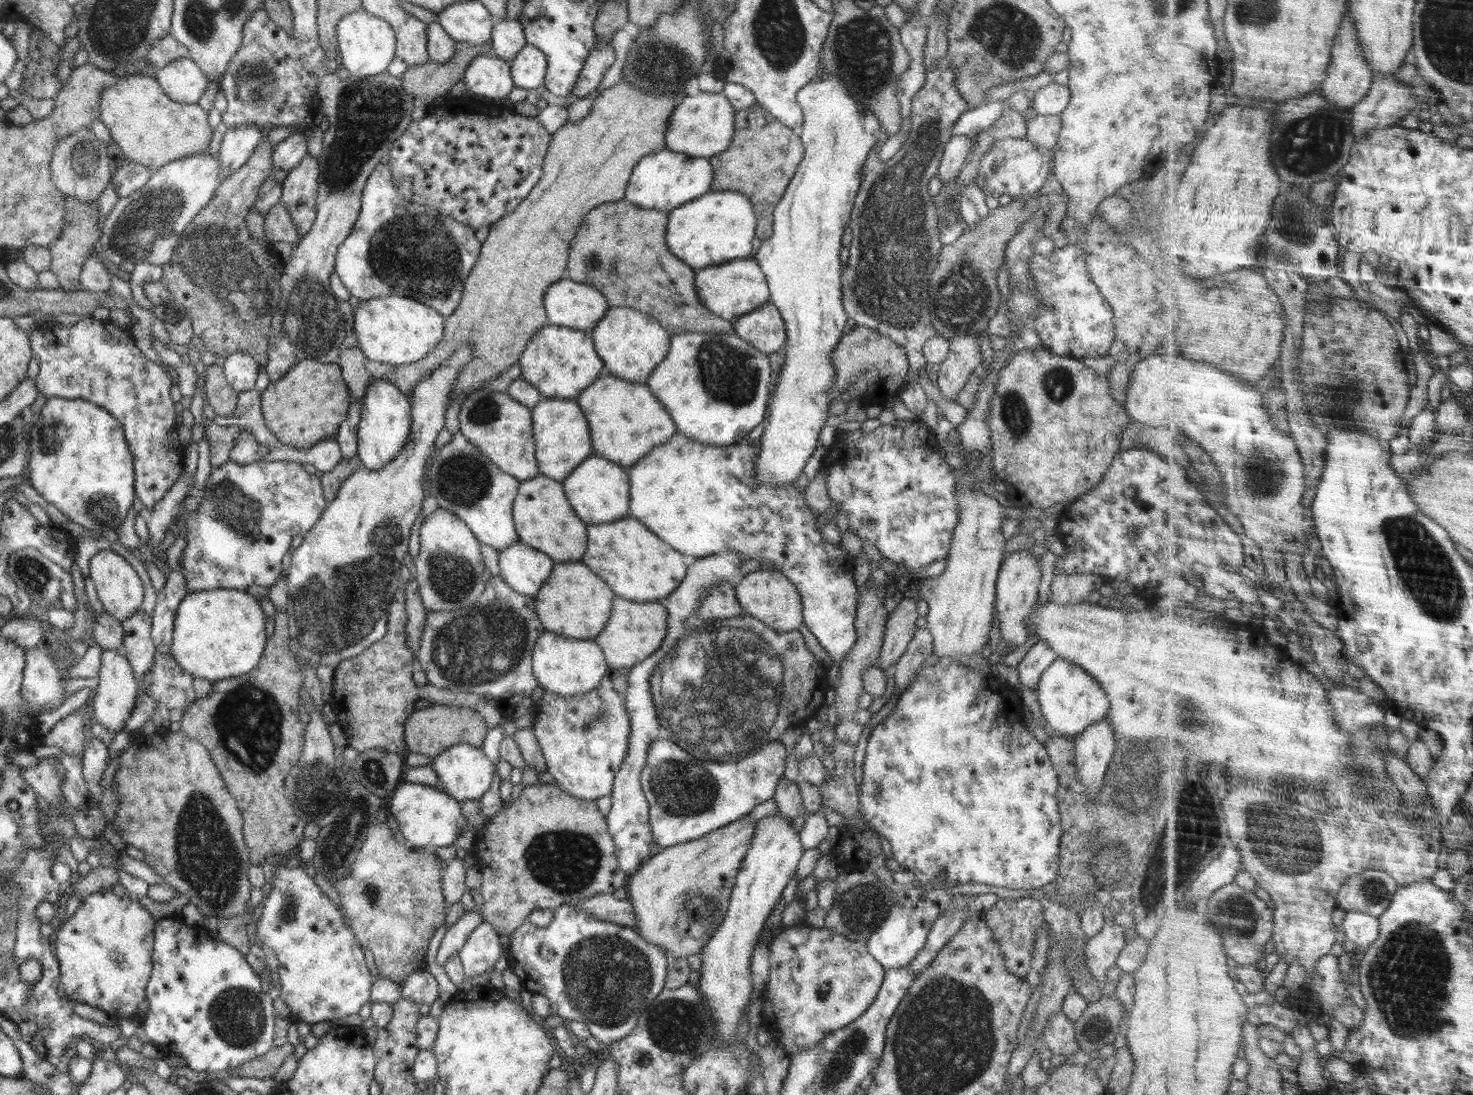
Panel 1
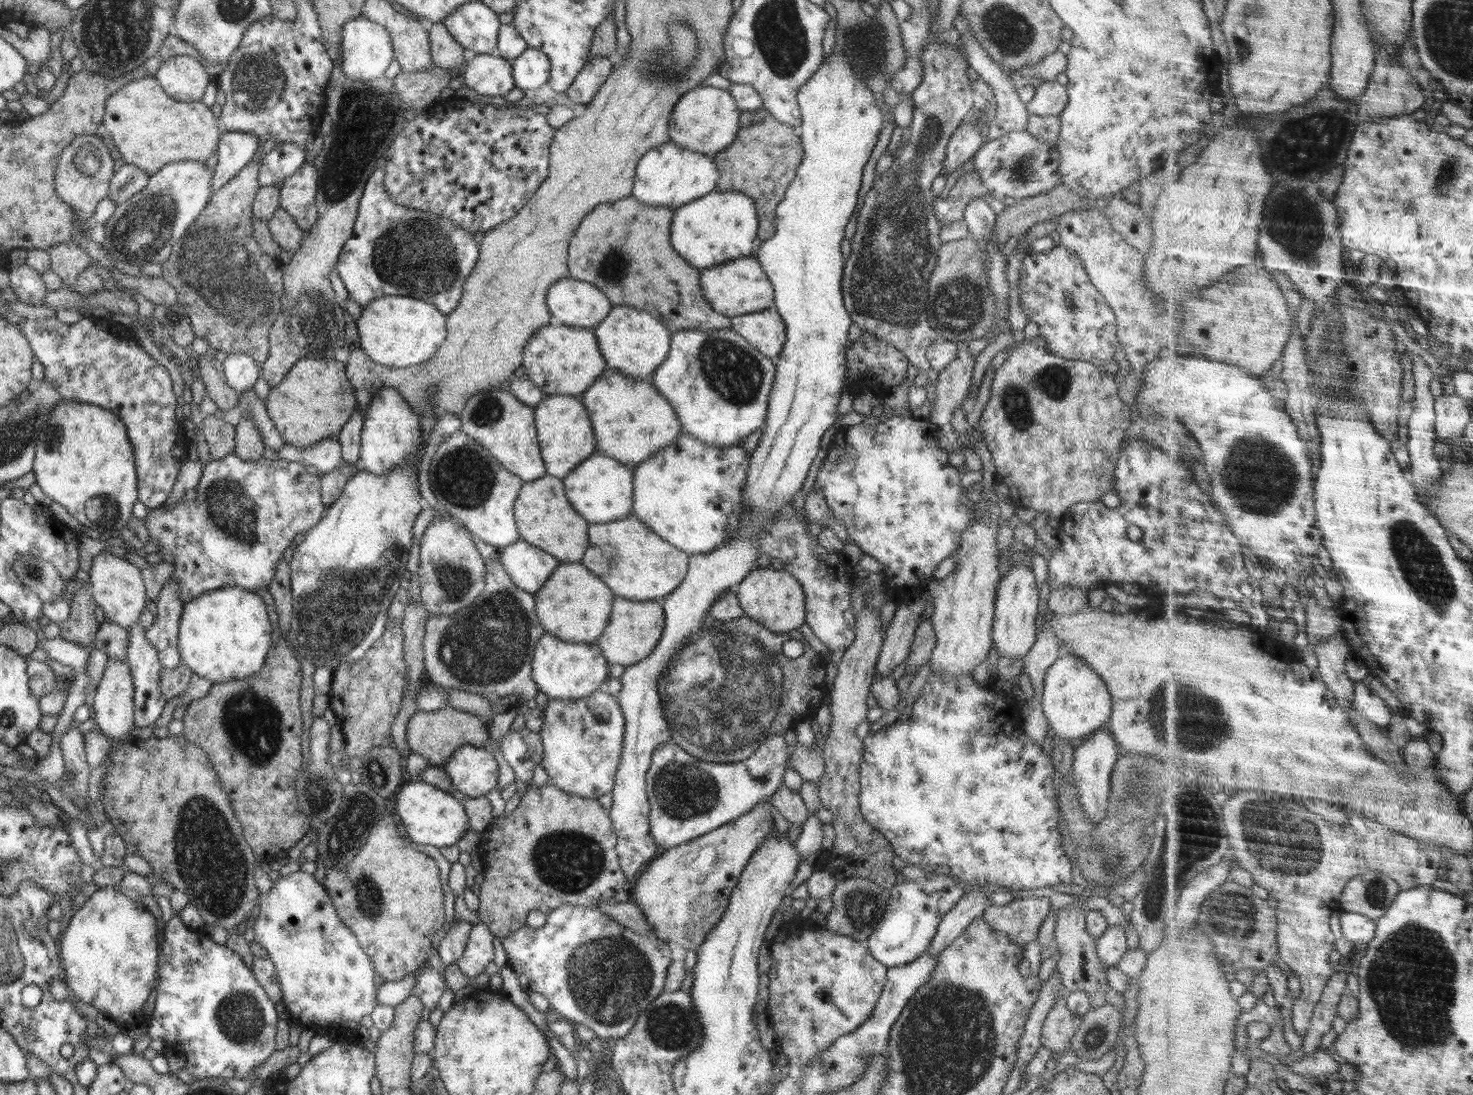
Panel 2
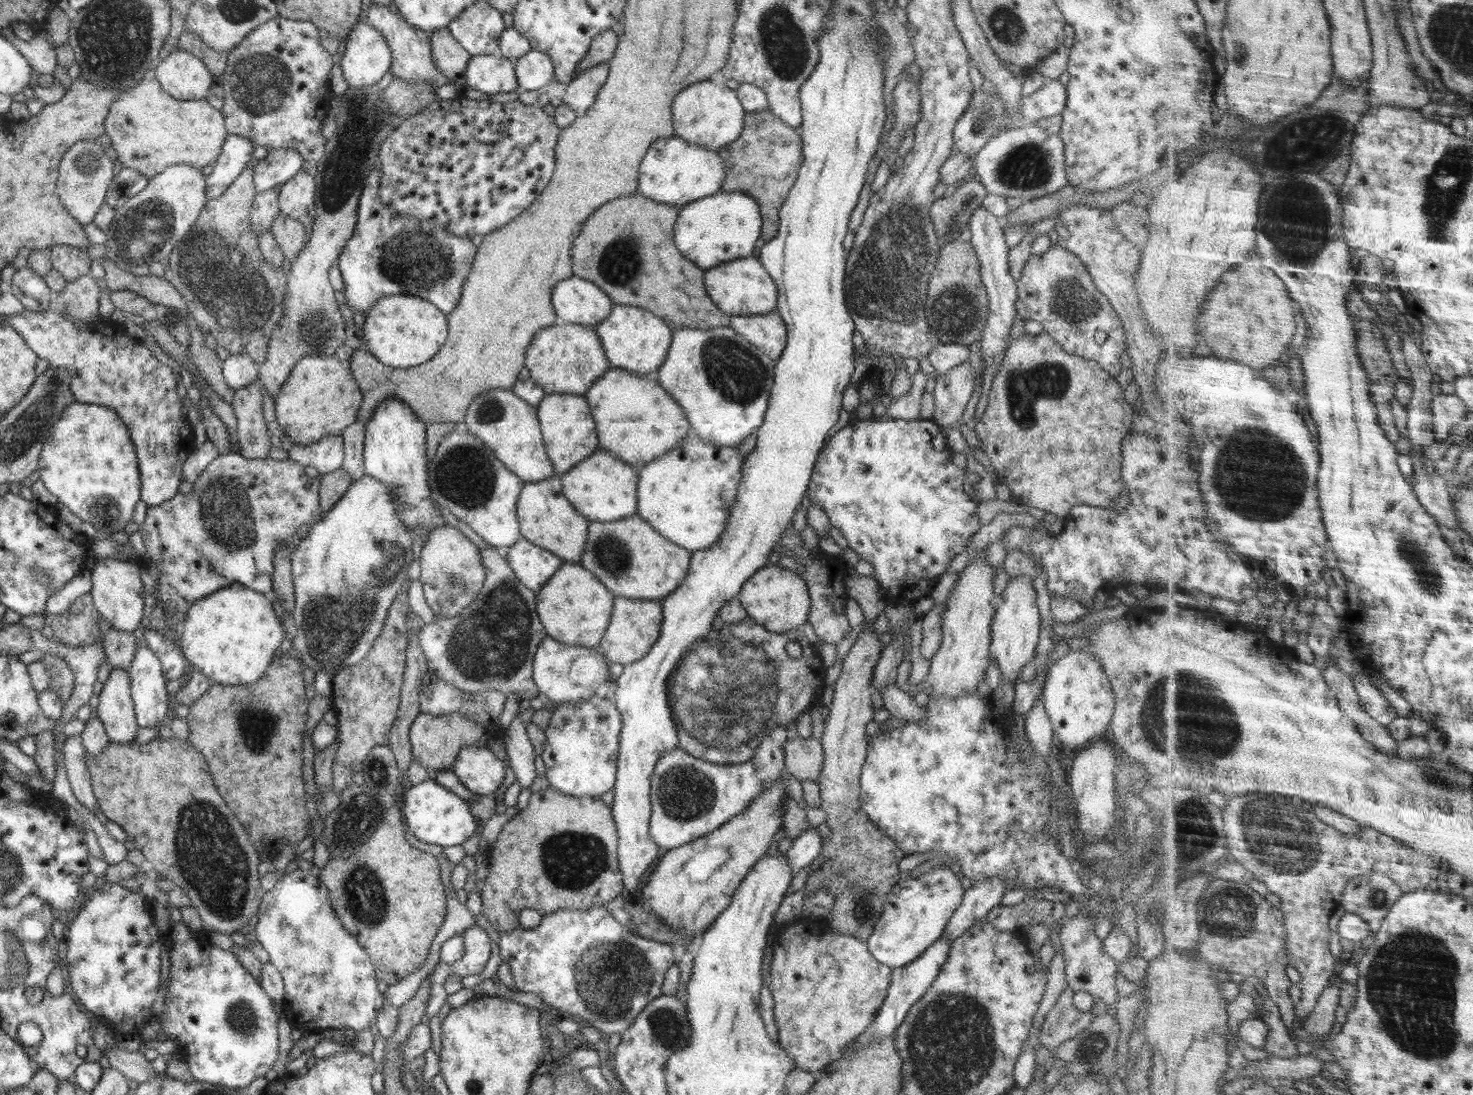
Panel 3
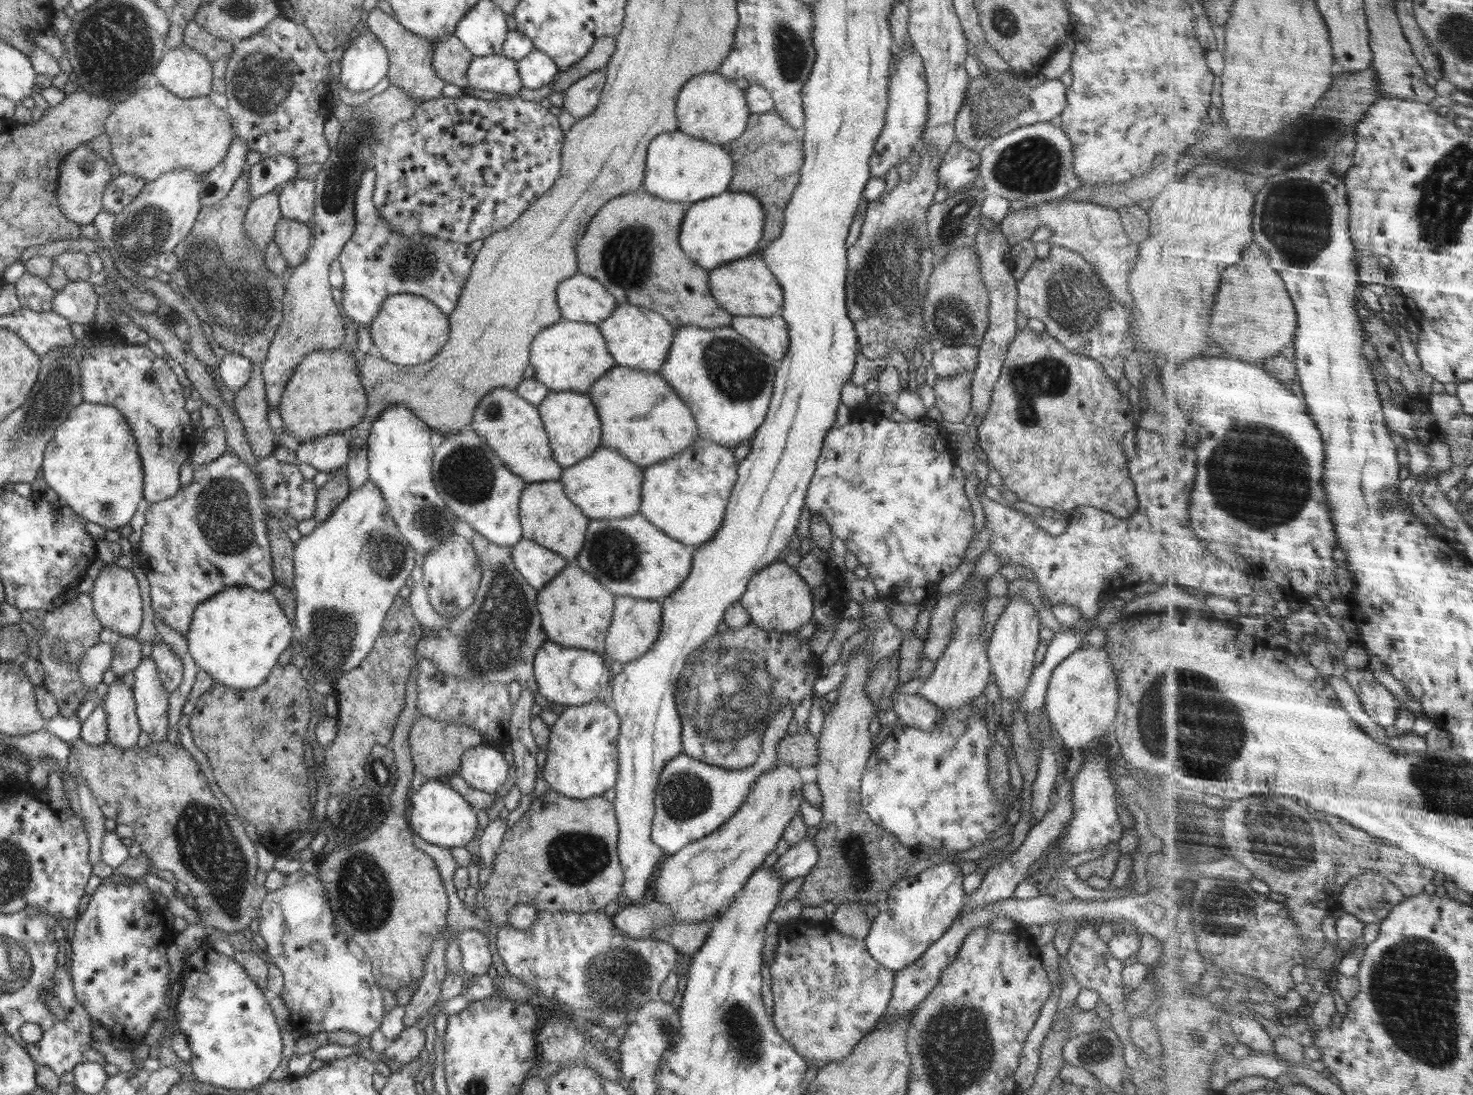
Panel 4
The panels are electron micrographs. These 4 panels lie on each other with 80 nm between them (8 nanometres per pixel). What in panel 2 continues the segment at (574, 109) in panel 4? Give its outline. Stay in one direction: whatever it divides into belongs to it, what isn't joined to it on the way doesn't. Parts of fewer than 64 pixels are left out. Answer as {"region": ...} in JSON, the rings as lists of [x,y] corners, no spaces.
{"region":[[[610,57],[588,59],[581,72],[566,90],[569,99],[576,105],[587,105],[610,75],[613,59]]]}

